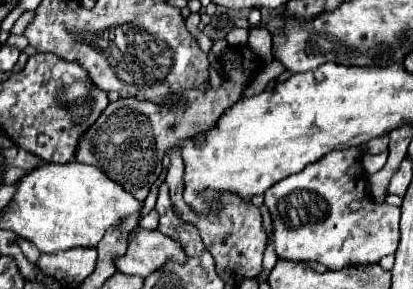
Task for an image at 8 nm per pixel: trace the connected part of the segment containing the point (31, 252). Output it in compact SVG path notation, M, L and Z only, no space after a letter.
M18 239L18 245L20 245L20 249L22 249L22 253L26 255L26 259L30 261L30 263L38 263L38 259L40 259L40 251L38 251L38 247L34 247L30 241L26 241L26 239Z

